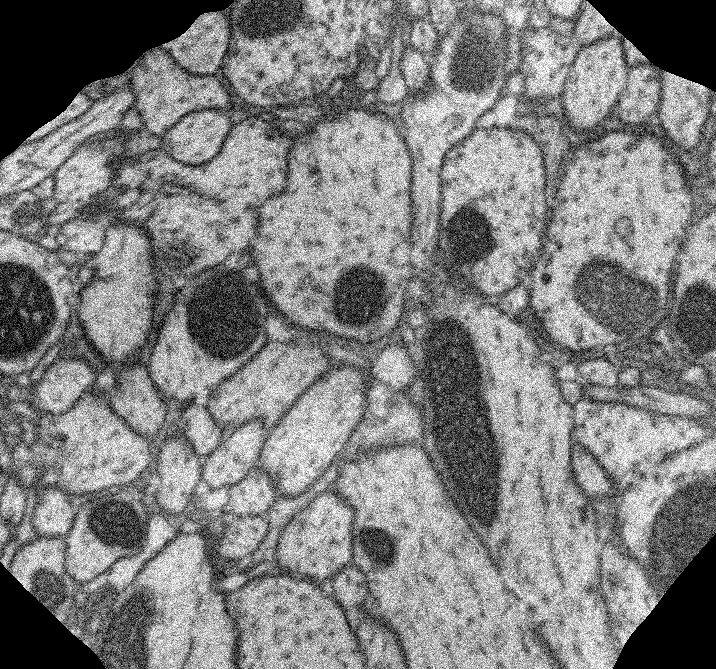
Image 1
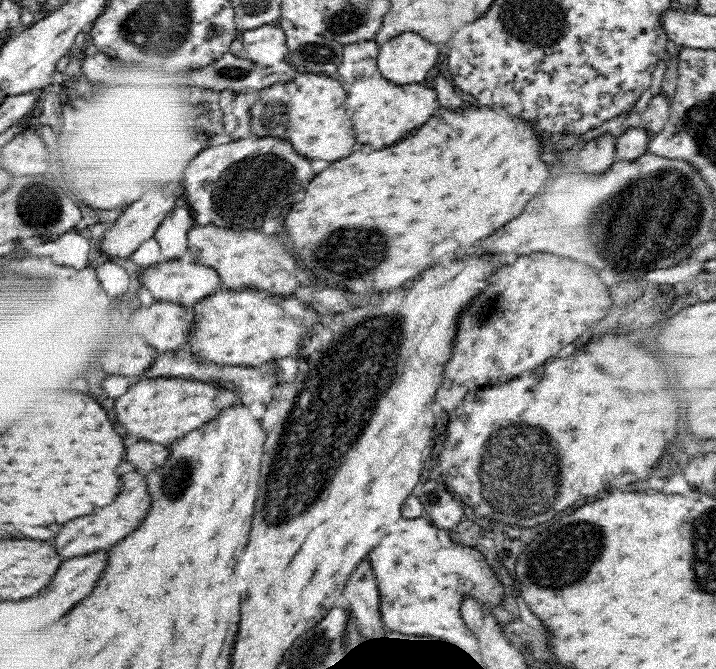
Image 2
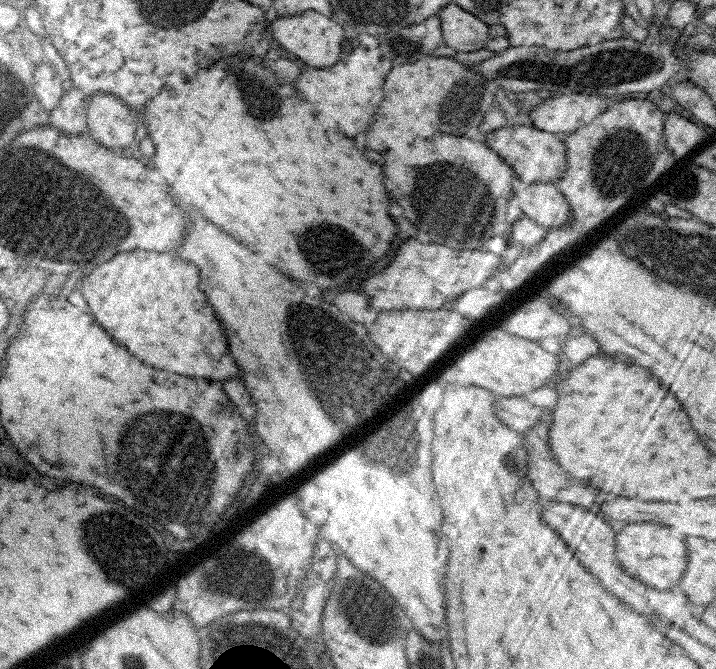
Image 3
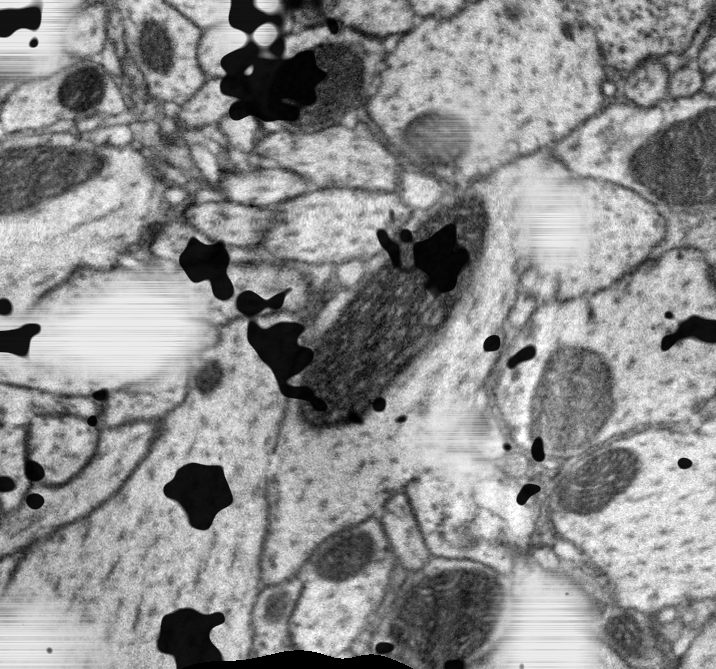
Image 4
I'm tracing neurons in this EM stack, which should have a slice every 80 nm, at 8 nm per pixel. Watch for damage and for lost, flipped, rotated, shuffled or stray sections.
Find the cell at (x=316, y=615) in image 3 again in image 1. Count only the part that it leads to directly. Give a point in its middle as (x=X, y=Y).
(x=590, y=475)

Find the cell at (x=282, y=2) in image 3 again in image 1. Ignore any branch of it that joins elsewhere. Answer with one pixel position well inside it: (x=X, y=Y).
(x=168, y=94)

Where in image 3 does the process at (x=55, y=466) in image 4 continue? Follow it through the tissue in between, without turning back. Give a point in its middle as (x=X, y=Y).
(x=650, y=553)

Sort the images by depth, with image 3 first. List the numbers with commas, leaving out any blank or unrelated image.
3, 4, 2, 1

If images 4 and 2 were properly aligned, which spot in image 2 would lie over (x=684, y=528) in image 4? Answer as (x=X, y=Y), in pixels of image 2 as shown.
(x=675, y=607)

